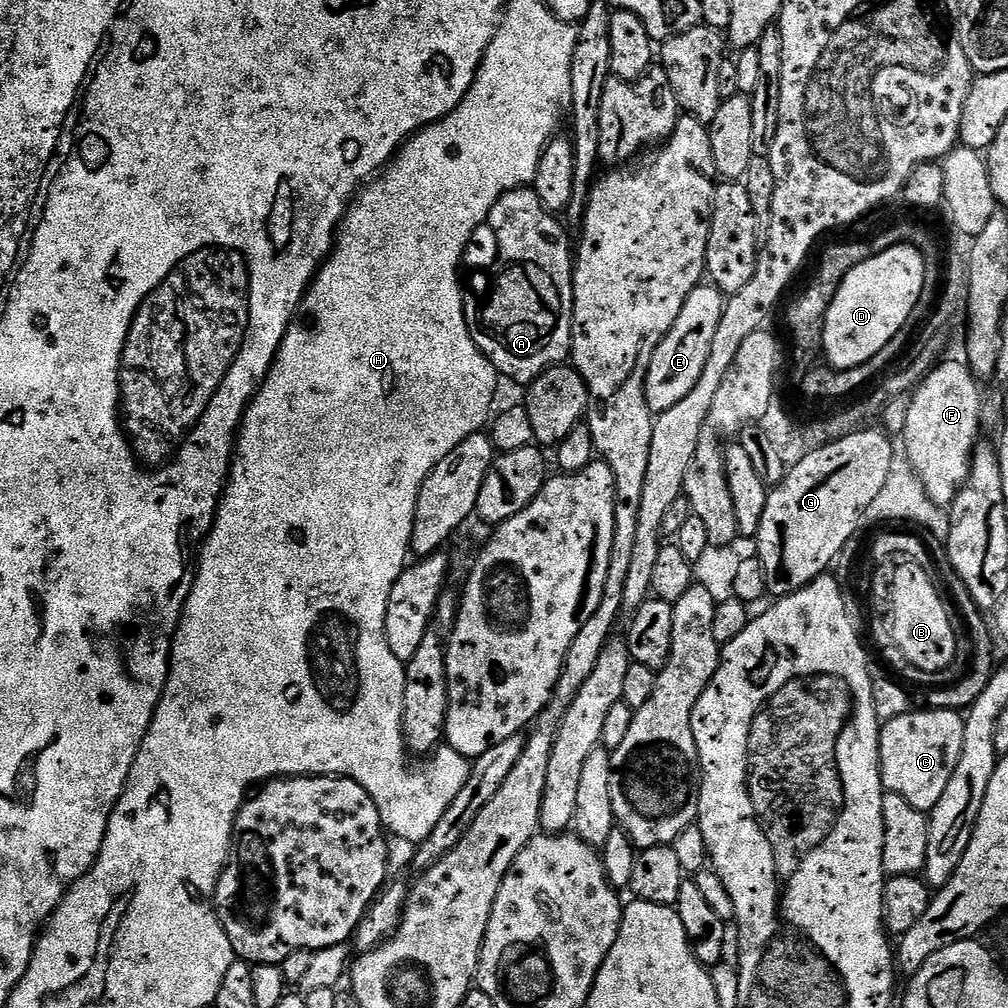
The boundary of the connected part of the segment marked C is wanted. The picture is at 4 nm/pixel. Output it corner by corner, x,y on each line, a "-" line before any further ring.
913,710
902,714
902,718
894,718
893,720
883,721
880,729
880,777
884,783
885,792
893,792
902,798
906,798
906,802
910,802
910,806
914,806
914,810
925,814
931,814
934,806
938,806
938,798
942,798
942,793
946,791
946,785
950,782
950,774
954,774
954,766
958,766
958,758
962,758
962,730
964,729
964,716
959,712
947,712
946,710

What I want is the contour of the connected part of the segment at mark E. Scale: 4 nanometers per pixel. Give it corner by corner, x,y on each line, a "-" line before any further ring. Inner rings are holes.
715,286
695,288
686,298
682,306
682,314
674,322
674,326
662,338
658,350
654,350
654,358
650,362
650,370
646,374
646,398
648,408
654,414
670,410
677,402
682,402
690,390
702,378
702,370
706,370
706,362
710,358
710,346
714,342
714,334
718,334
718,324
722,322
725,293

